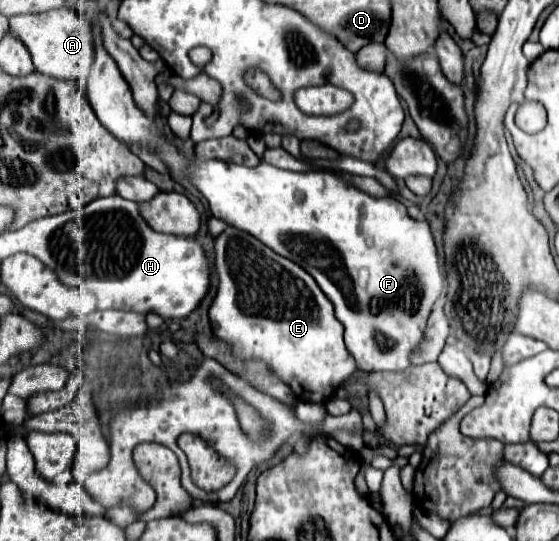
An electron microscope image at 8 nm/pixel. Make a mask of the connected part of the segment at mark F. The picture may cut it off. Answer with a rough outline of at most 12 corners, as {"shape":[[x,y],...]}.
{"shape":[[97,34],[89,102],[215,218],[305,268],[359,370],[445,286],[429,222],[331,172],[183,154]]}

